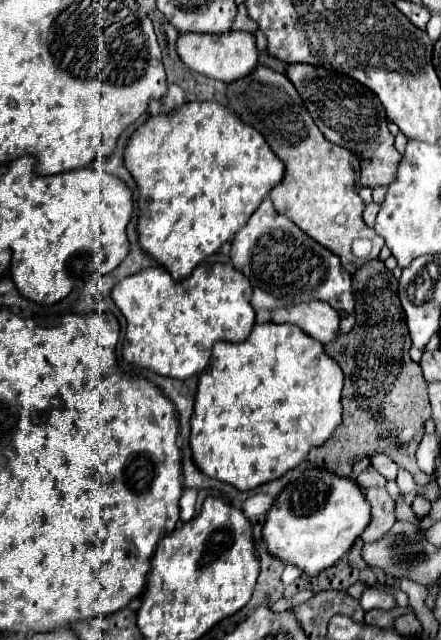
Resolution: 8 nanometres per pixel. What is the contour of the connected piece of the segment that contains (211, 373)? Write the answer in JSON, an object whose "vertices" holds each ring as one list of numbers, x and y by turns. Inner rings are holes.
{"vertices":[[272,321,258,323,258,325,254,325,252,333,244,339,244,343,238,343,238,345,234,345,234,343,216,343,214,353,212,353,212,363,198,377,196,403,194,403,194,413,190,417,190,447,192,447,192,457,194,457,196,467,204,475,208,475,210,479,228,483,228,485,236,487,238,491,248,491,248,489,254,489,258,485,264,485,268,481,274,481,274,479,282,477,286,471,300,465,306,459,306,455,312,447,324,445,328,441,328,437,334,433,334,429,342,421,340,391,342,391,342,369,338,367,338,363,334,359,330,359,324,353,322,343,316,343,316,339,308,339,308,335,304,335,300,331,300,327,296,327,296,325,290,325,290,323,276,325]]}

